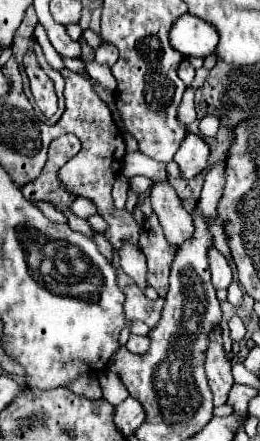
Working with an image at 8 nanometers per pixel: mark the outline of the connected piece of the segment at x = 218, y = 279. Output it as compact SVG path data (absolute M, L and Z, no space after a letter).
M211 246L207 250L207 258L209 258L209 268L211 268L211 278L213 278L215 290L227 288L231 284L231 268L229 268L225 256L215 246Z

